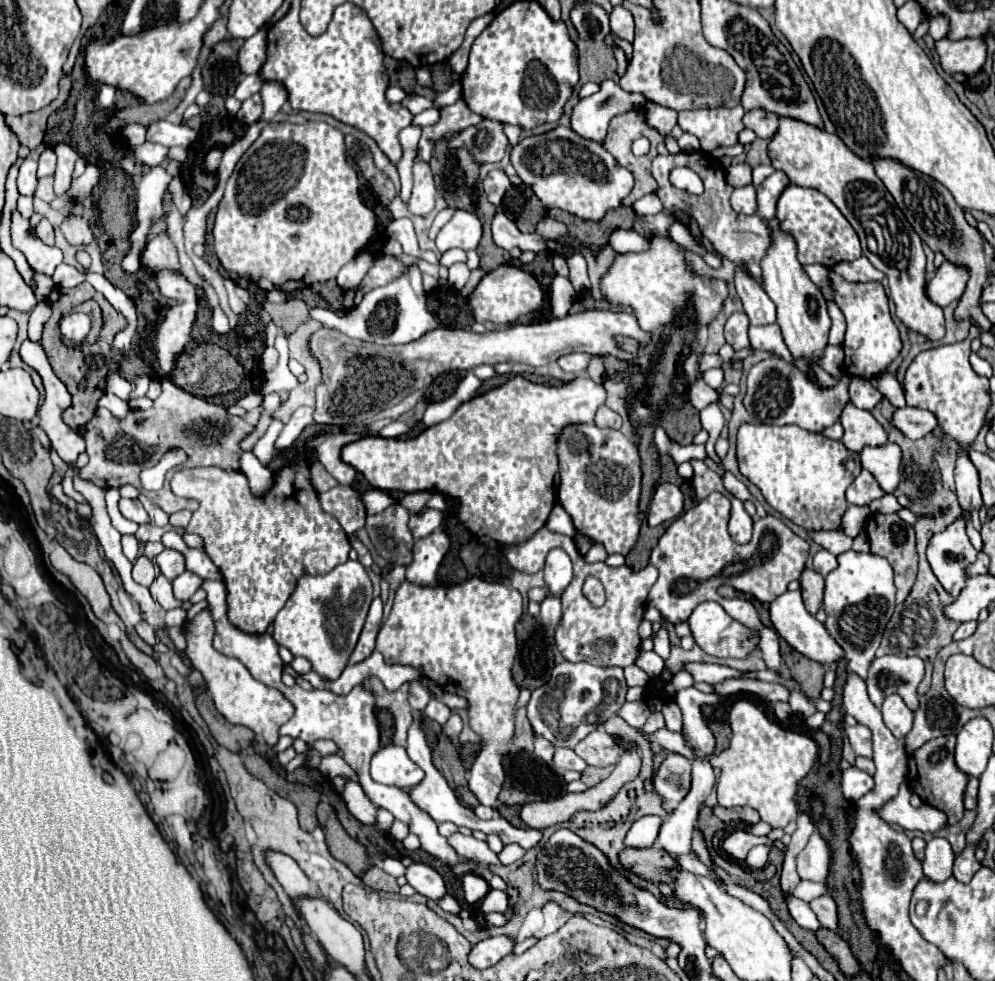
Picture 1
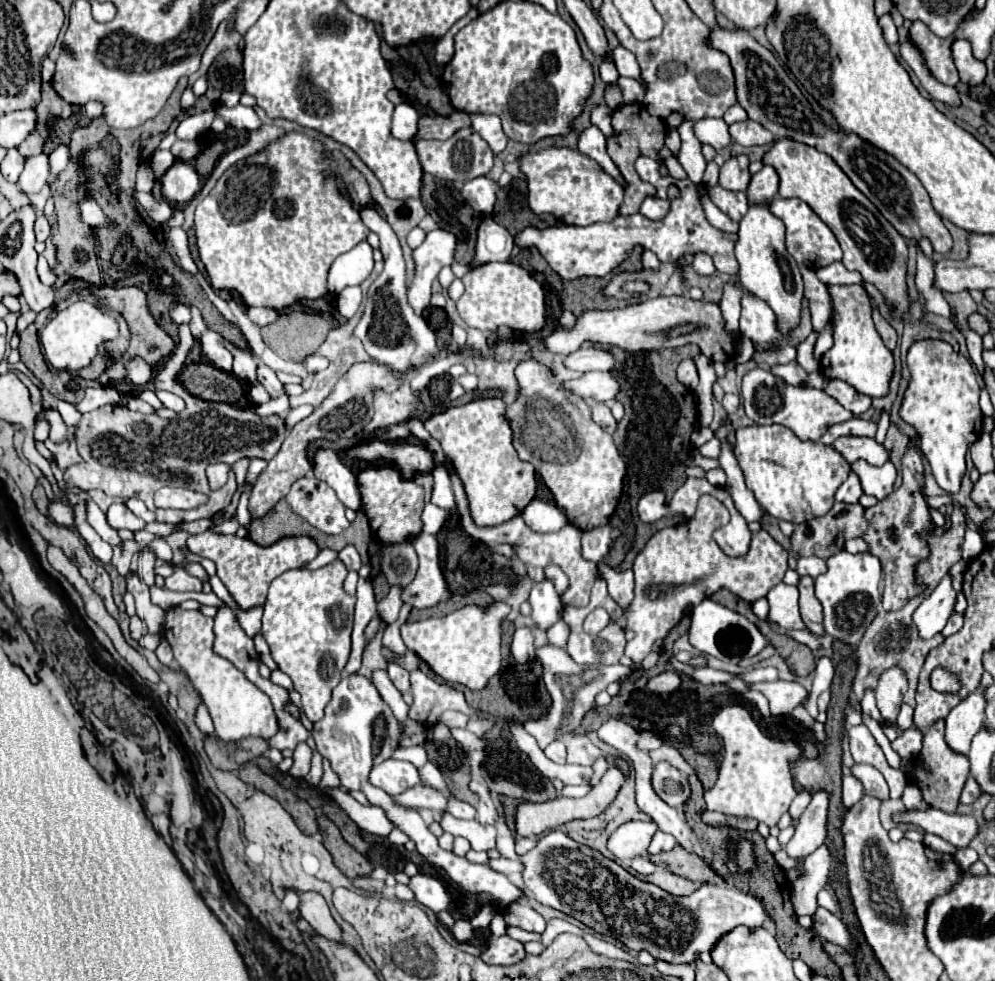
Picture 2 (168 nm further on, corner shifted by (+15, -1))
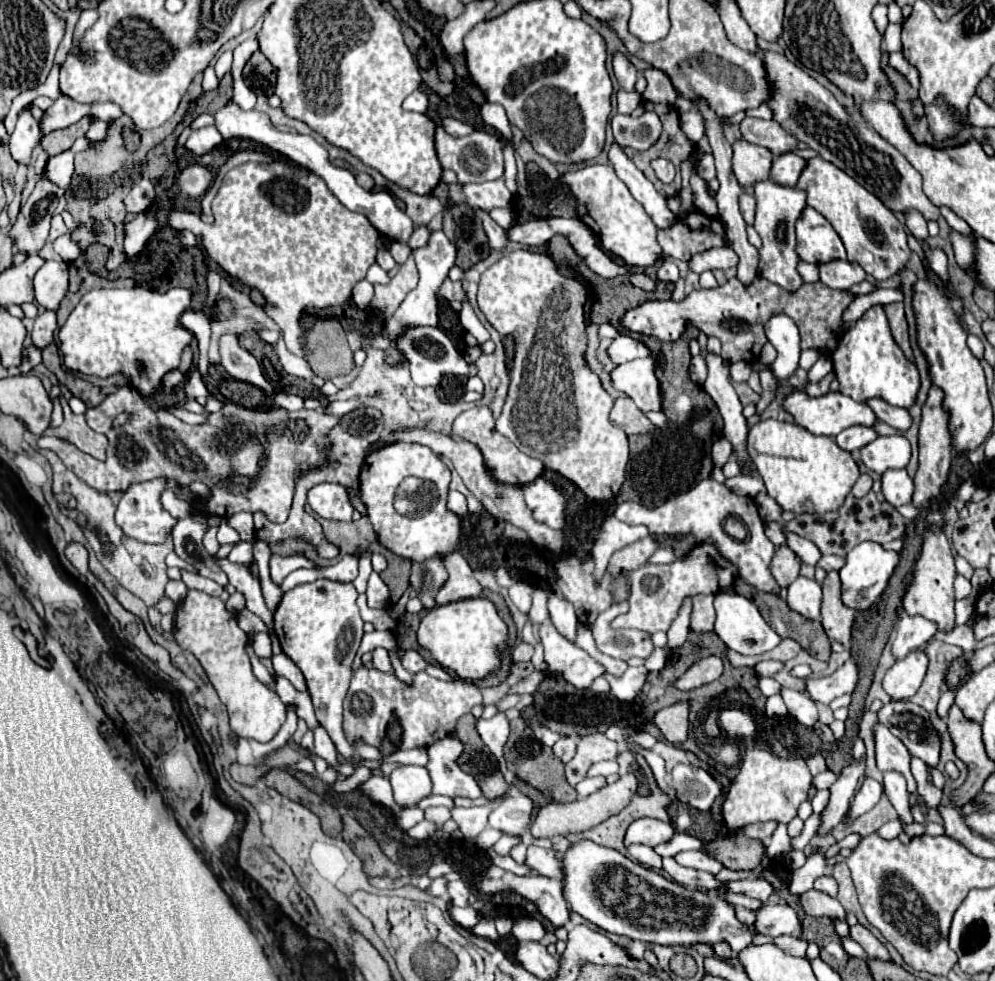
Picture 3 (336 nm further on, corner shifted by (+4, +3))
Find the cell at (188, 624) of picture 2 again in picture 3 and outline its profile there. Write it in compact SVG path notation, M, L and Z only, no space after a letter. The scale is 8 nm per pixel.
M190 590L176 610L174 640L200 660L210 682L218 690L220 700L228 708L232 732L240 738L270 742L286 720L286 706L274 690L254 676L250 656L246 652L248 634L238 626L236 614L228 612L220 598L208 596L200 590Z

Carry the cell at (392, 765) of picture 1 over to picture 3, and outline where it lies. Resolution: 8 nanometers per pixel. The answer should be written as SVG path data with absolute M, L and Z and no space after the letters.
M398 766L390 776L394 800L400 808L416 808L432 792L432 782L424 766Z

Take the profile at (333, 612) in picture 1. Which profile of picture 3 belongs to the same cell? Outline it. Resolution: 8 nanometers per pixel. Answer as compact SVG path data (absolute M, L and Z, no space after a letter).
M316 580L312 584L296 586L294 590L284 592L282 602L274 612L274 630L280 638L282 652L290 656L294 664L302 670L308 692L312 696L316 718L326 728L336 750L344 758L342 766L350 770L346 774L352 774L356 770L354 764L362 762L362 758L356 754L354 746L346 740L342 730L342 700L348 692L348 684L352 678L352 660L364 636L364 622L360 618L356 598L358 592L354 584Z

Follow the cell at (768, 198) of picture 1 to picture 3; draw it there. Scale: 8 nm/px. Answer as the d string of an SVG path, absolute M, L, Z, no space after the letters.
M784 154L772 162L770 178L784 186L796 186L802 170L806 168L806 160L796 154Z

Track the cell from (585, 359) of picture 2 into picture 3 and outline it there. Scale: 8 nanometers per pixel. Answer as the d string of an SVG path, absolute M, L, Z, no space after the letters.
M620 336L610 344L608 354L616 364L624 364L624 362L630 362L636 358L646 358L650 354L650 350L644 342L632 338L632 336Z

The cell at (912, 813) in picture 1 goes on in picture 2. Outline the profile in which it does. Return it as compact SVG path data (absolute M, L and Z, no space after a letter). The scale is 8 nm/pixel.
M937 808L927 810L903 810L893 814L895 824L913 824L925 834L937 834L951 842L955 848L967 848L969 840L977 834L977 822L973 816L945 814Z

